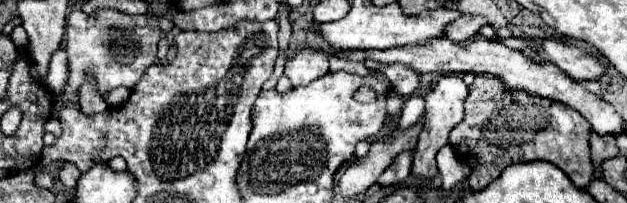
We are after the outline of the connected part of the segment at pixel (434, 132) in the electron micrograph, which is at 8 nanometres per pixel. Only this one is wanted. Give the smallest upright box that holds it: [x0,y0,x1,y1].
[412,74,468,176]

